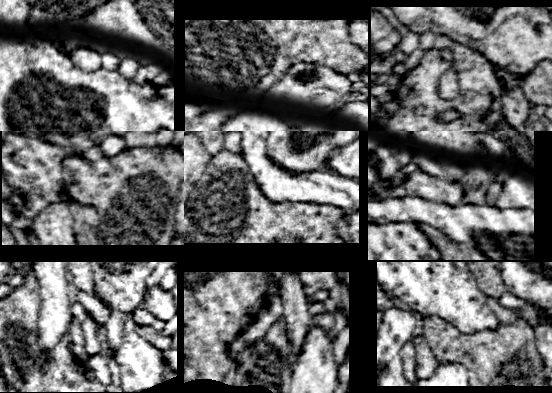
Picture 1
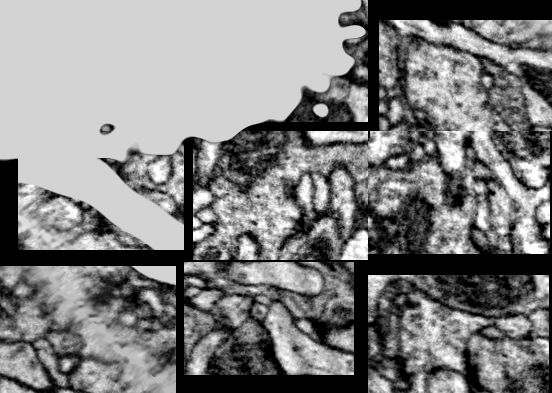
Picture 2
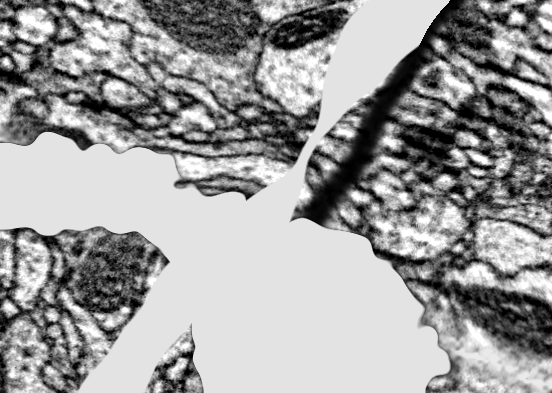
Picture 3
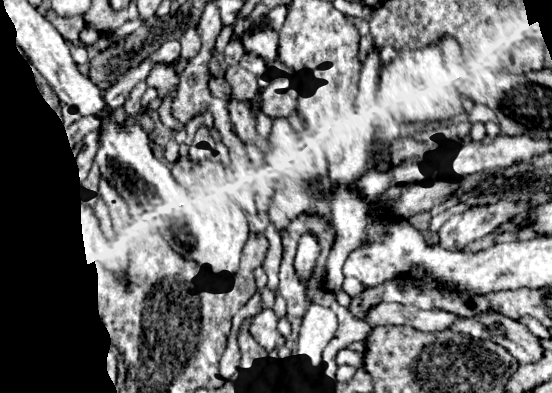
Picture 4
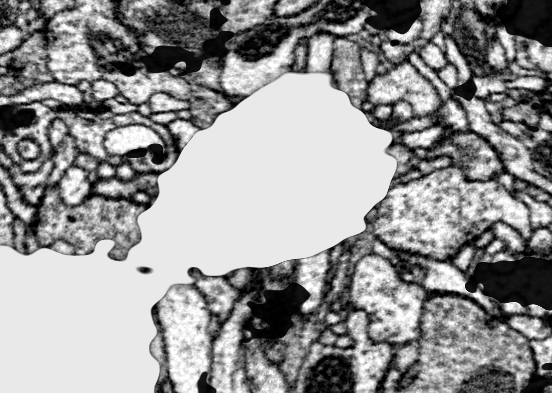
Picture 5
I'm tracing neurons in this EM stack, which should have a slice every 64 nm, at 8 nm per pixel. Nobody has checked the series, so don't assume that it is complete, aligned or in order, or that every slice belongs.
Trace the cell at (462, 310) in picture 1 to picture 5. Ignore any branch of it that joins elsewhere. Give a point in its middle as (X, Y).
(395, 307)

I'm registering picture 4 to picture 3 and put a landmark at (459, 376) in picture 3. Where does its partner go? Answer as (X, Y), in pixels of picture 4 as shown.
(443, 17)

